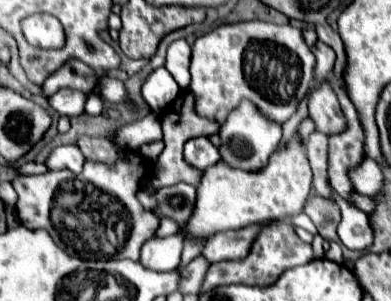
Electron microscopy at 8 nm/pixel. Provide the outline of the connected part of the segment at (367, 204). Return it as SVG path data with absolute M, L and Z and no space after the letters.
M356 191L351 193L351 197L355 206L364 211L366 214L371 214L374 211L374 203L369 197L361 195Z

